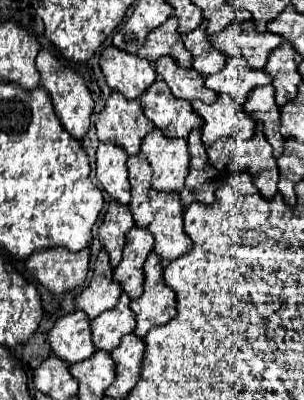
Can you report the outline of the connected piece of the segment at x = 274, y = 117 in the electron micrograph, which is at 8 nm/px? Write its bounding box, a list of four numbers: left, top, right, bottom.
[243,85,283,157]

